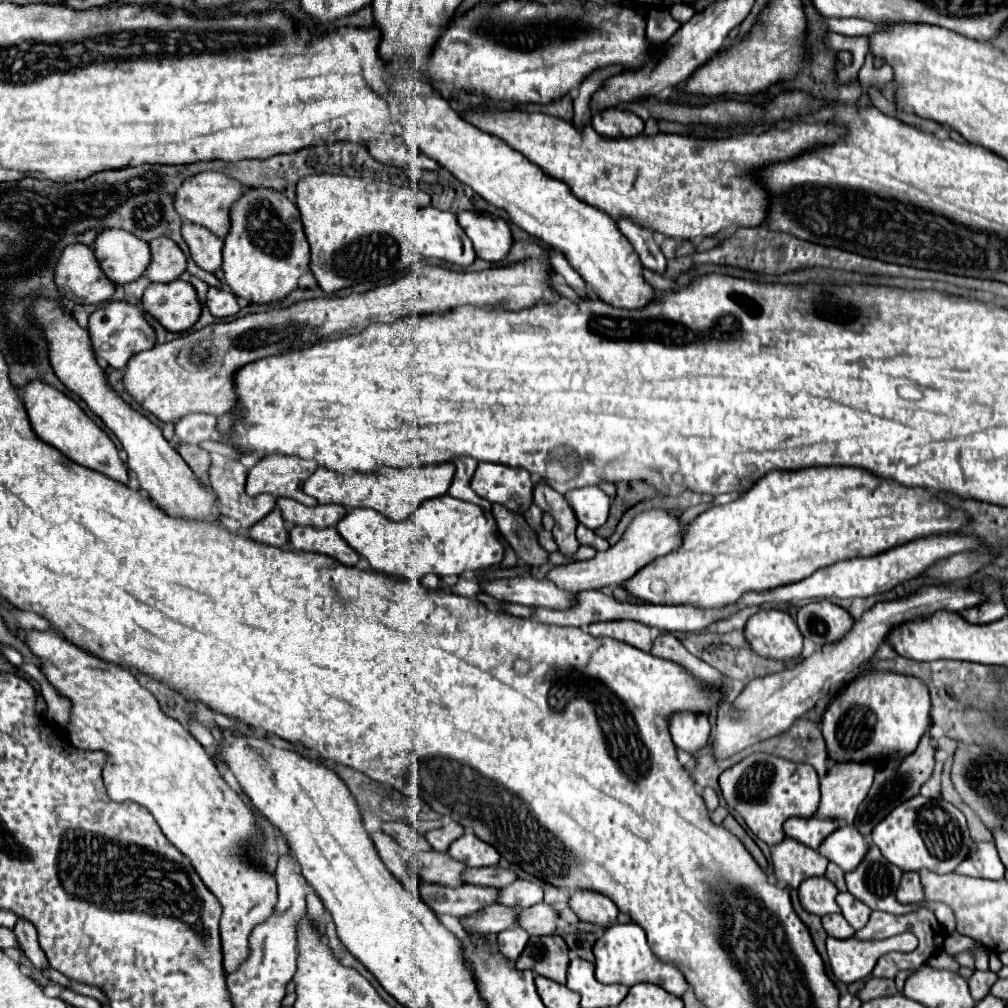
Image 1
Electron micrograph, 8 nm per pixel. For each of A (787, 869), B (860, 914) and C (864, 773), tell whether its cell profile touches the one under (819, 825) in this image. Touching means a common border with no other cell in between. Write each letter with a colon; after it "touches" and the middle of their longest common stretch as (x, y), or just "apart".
A: touches (802, 842)
B: apart
C: touches (829, 818)

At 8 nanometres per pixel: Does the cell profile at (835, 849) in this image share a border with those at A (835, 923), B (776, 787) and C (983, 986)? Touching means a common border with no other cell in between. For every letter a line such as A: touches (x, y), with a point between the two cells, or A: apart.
A: apart
B: apart
C: apart

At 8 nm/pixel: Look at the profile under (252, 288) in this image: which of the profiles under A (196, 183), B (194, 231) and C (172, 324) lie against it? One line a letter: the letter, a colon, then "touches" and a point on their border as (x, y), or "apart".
A: touches (228, 214)
B: touches (221, 253)
C: apart

